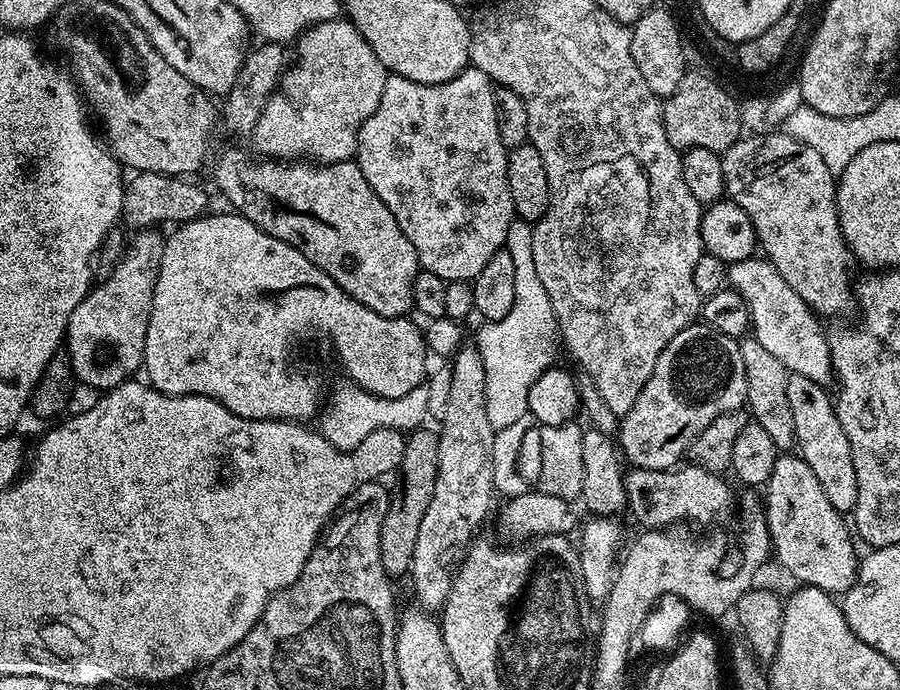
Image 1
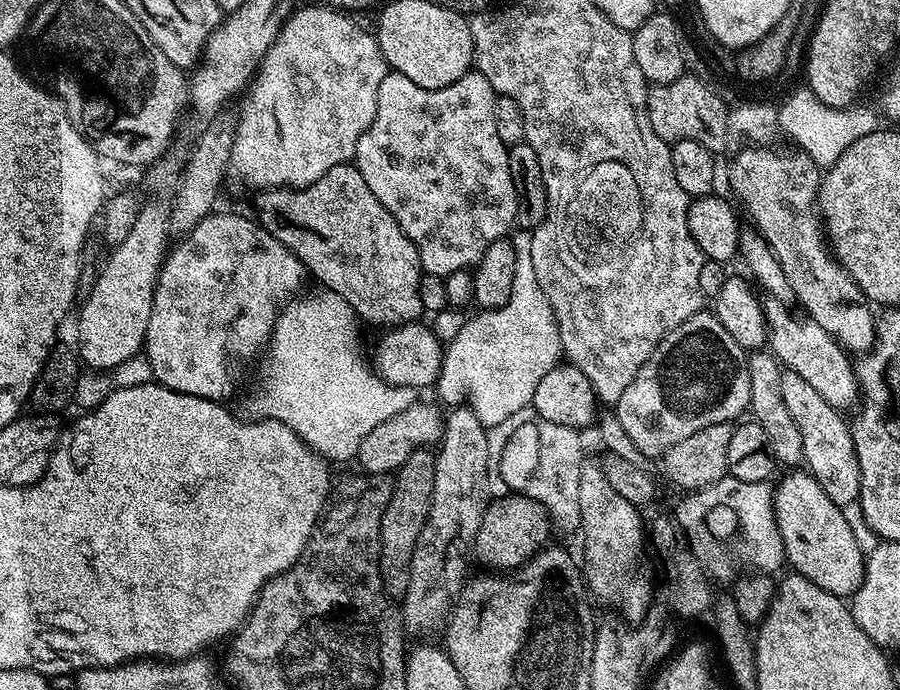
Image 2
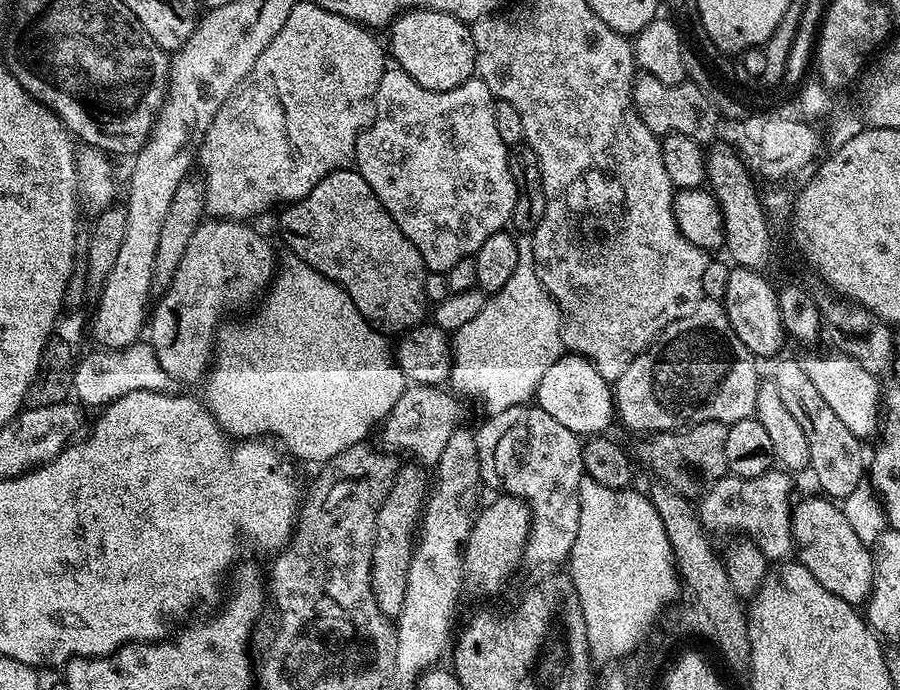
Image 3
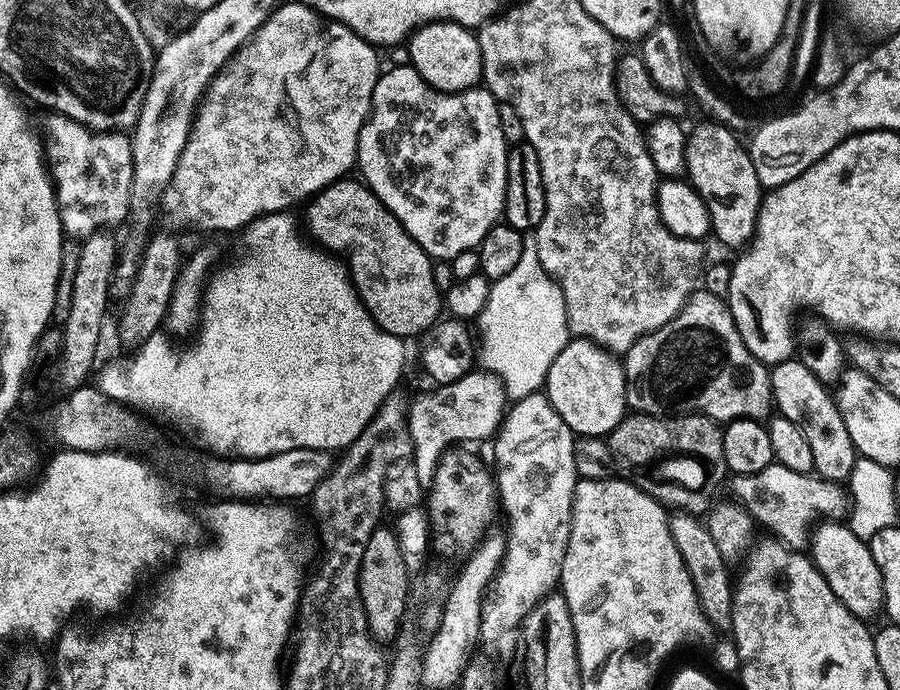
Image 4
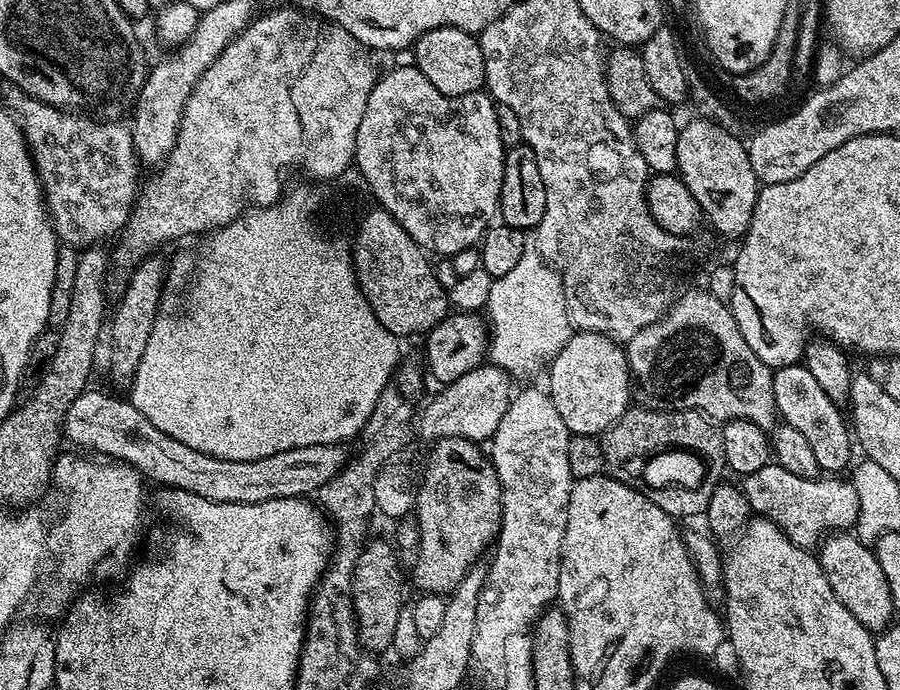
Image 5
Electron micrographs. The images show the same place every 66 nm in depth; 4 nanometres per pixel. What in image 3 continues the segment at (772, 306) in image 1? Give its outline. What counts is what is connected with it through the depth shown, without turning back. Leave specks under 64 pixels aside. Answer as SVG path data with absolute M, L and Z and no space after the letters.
M827 350L821 356L808 356L800 360L802 370L810 382L814 382L818 394L822 394L826 406L838 414L838 418L860 441L867 441L867 436L875 437L882 424L882 386L878 377L870 374L860 363L854 362L846 354Z

